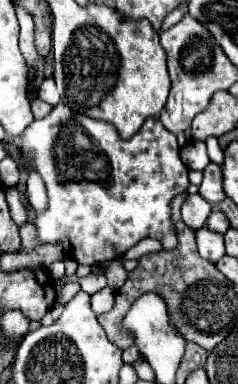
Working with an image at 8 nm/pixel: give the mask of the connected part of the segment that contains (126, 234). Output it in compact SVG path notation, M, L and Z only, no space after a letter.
M60 103L44 119L32 121L26 131L16 137L16 145L24 155L34 157L36 169L46 183L50 203L34 221L40 241L64 241L70 255L80 265L98 265L118 259L146 237L158 237L162 247L168 251L178 245L170 219L170 201L188 189L188 167L180 161L176 137L164 129L158 117L144 121L142 129L132 139L122 139L112 123L74 113L68 105Z

